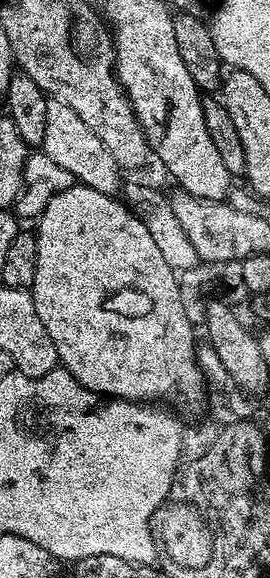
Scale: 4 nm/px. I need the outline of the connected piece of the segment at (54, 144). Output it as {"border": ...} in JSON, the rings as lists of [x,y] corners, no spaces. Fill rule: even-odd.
{"border":[[[58,98],[49,99],[46,117],[46,135],[41,147],[42,153],[54,160],[55,164],[62,165],[67,172],[71,172],[74,181],[80,185],[95,188],[105,195],[118,195],[123,185],[123,177],[121,178],[123,172],[103,140],[83,123],[70,105]]]}

